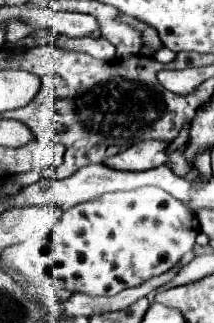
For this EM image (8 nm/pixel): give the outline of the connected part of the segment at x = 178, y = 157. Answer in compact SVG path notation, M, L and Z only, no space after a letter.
M184 144L179 150L171 153L169 160L167 160L167 166L171 166L173 174L177 174L177 176L180 177L183 177L190 171L187 162L185 162L185 159L183 158L183 150L185 150L186 146L187 144Z

